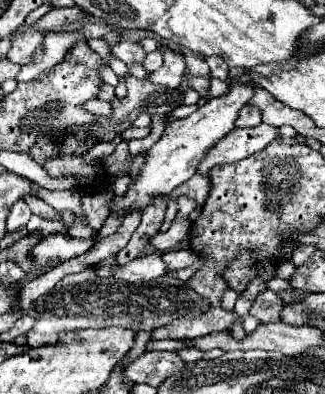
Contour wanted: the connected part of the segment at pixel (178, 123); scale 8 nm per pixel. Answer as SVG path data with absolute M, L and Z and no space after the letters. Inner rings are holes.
M231 80L229 88L231 90L229 90L227 96L207 100L205 106L197 108L187 118L181 118L181 120L175 120L175 122L169 122L167 124L167 128L163 130L159 142L153 144L147 150L145 164L139 170L139 174L131 178L131 182L127 186L127 192L123 196L115 196L111 200L111 206L109 206L109 212L111 214L125 216L131 210L143 210L155 198L171 194L171 190L175 190L179 184L187 182L197 172L197 166L203 160L205 152L235 128L235 120L237 120L239 110L253 96L251 84L241 84L237 80Z

